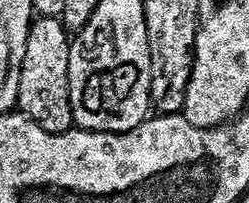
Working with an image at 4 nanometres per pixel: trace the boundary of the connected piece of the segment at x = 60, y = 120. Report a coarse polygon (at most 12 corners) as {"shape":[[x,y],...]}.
{"shape":[[61,18],[30,24],[17,110],[40,129],[75,126]]}

